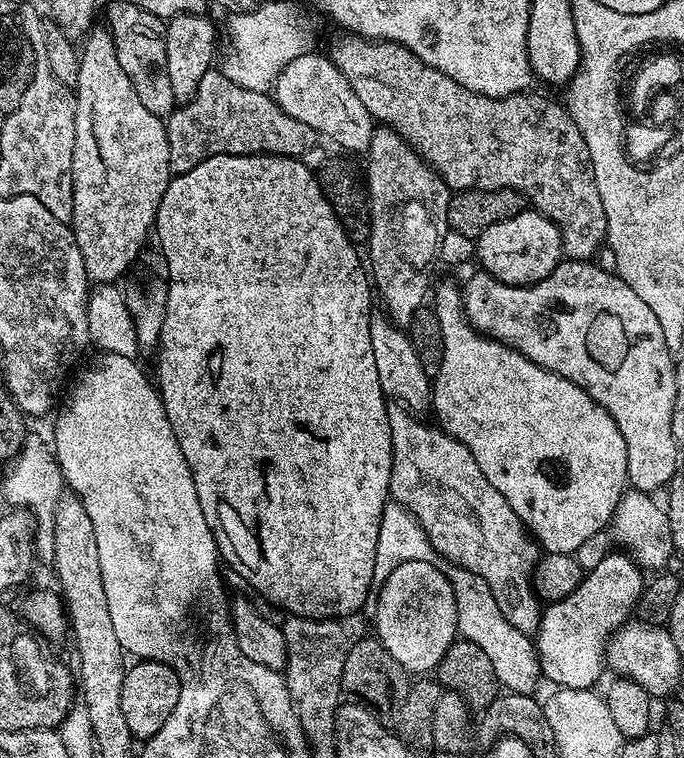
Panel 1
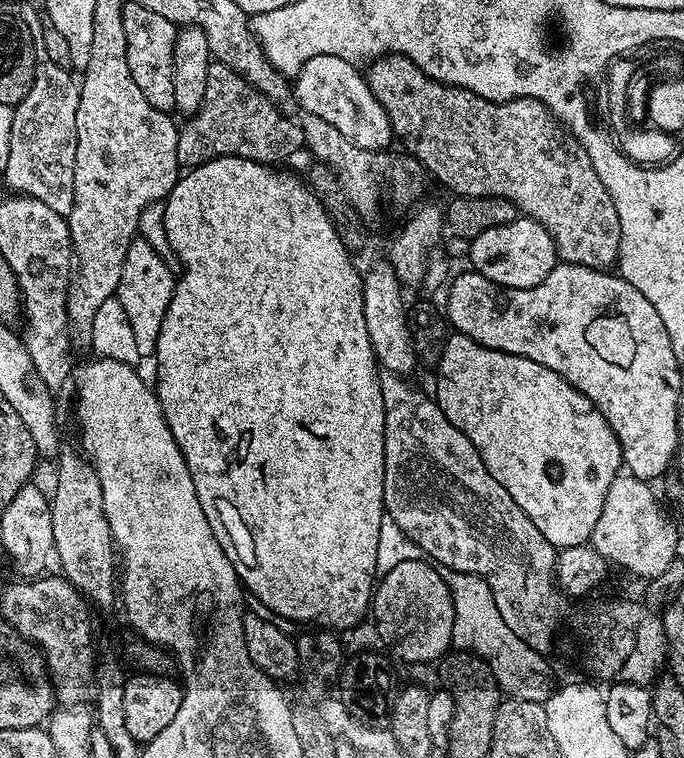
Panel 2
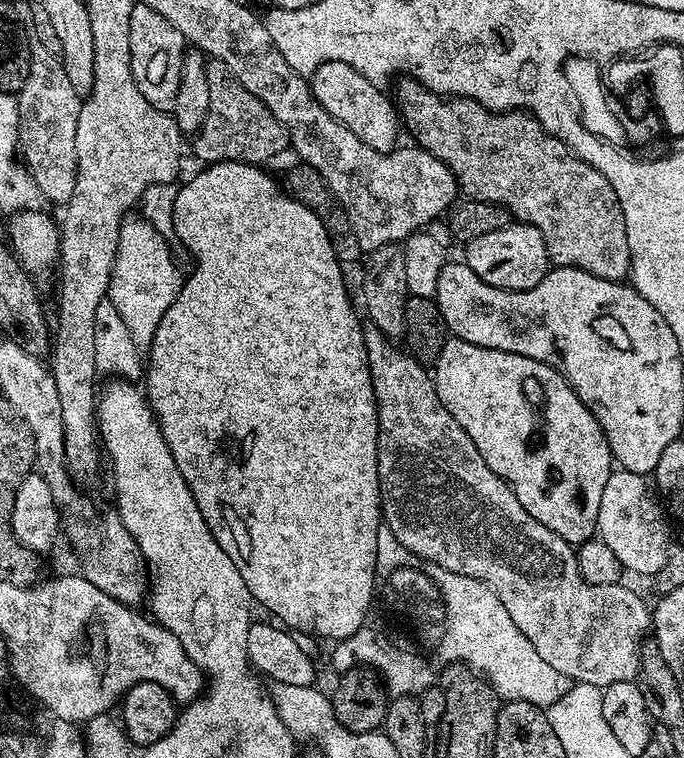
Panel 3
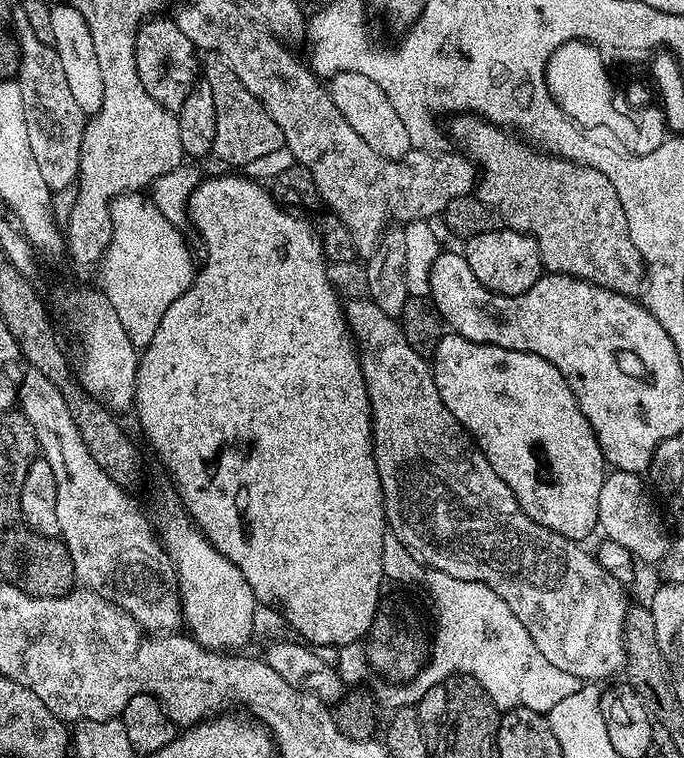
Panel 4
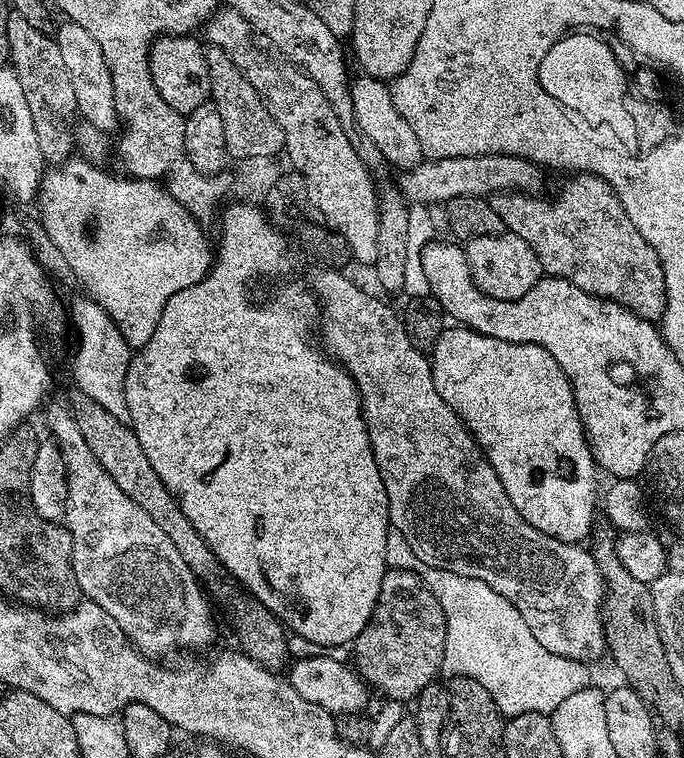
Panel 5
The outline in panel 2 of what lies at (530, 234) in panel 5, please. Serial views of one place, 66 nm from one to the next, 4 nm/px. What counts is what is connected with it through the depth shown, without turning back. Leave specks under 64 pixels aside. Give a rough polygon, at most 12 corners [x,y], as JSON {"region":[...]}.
{"region":[[371,61],[393,137],[453,197],[514,202],[565,264],[619,261],[590,154],[534,98]]}

